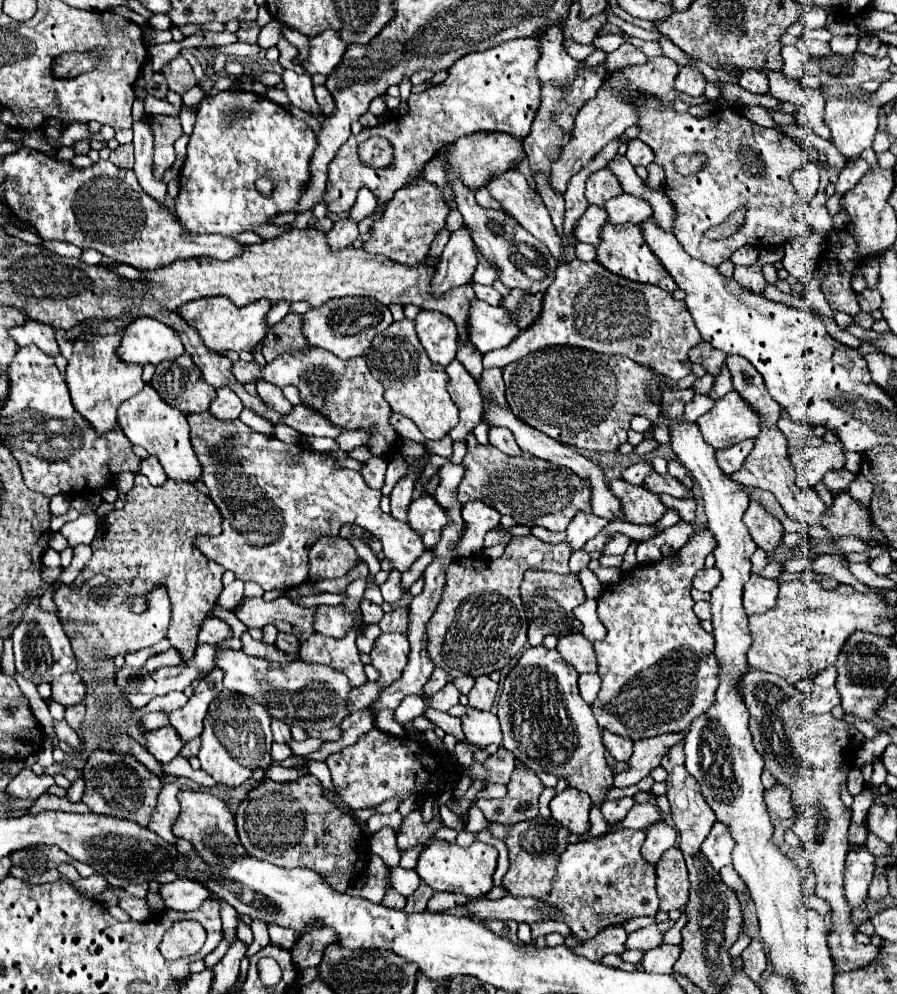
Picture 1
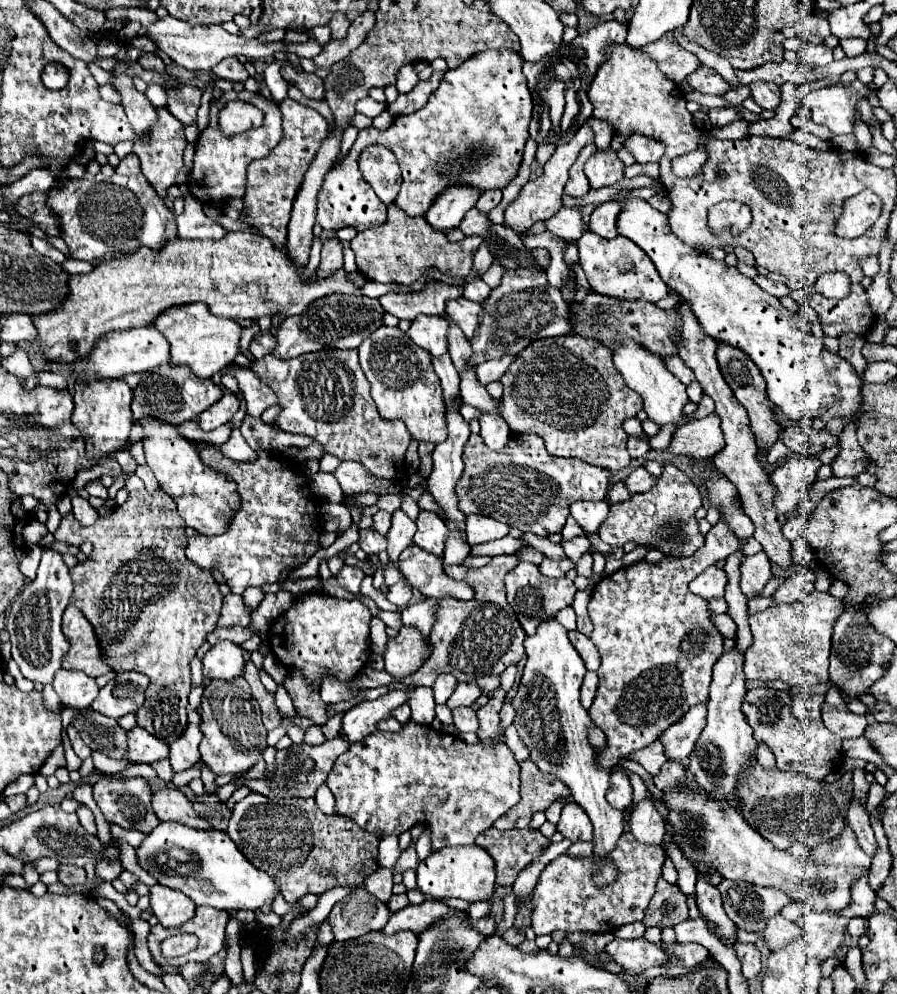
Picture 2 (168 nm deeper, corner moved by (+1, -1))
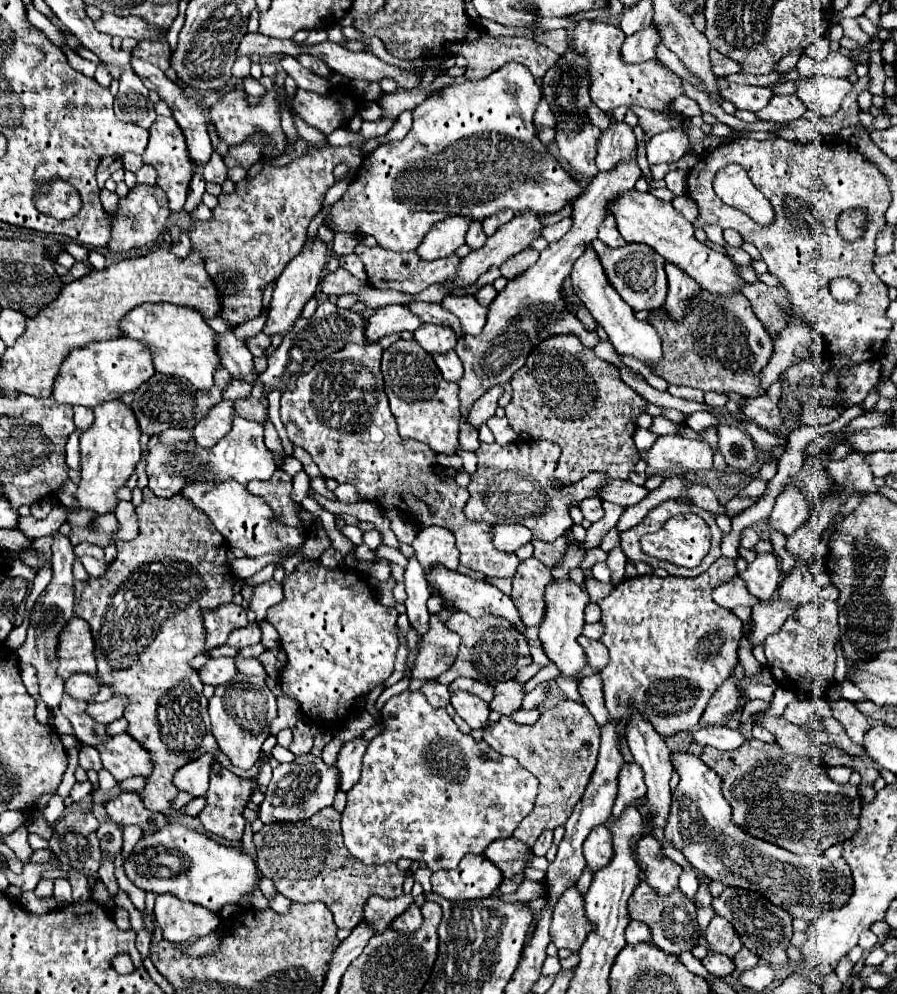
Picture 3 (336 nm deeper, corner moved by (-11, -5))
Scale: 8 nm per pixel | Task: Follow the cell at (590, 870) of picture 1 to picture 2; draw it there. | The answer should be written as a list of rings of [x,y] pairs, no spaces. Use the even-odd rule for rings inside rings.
[[[625,831],[619,841],[617,847],[607,853],[607,857],[603,859],[595,859],[595,857],[573,857],[573,855],[559,855],[555,861],[551,861],[539,875],[535,887],[533,887],[533,897],[531,897],[531,927],[537,935],[543,933],[553,933],[555,929],[561,931],[581,931],[581,933],[611,933],[617,927],[625,925],[625,923],[633,923],[633,921],[641,921],[645,915],[645,909],[655,893],[655,883],[661,875],[661,867],[665,863],[667,855],[661,847],[643,847],[643,843],[639,843],[629,831]],[[603,863],[613,863],[617,869],[617,877],[613,883],[609,883],[607,887],[597,887],[593,877],[595,873],[603,867]]]

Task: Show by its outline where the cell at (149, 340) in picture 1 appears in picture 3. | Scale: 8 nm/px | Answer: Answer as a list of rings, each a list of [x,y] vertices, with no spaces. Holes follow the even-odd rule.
[[[123,337],[109,341],[95,341],[85,347],[69,351],[67,359],[59,369],[59,375],[55,377],[53,399],[57,403],[67,403],[71,407],[83,405],[93,409],[105,401],[113,401],[129,391],[135,391],[141,383],[151,379],[153,373],[155,369],[151,363],[151,355],[147,355],[147,349],[141,343]]]

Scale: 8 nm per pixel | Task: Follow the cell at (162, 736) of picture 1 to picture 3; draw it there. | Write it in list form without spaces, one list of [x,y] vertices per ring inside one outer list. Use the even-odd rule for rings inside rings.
[[[119,733],[111,741],[97,745],[97,751],[101,755],[103,767],[117,781],[123,781],[135,775],[147,775],[147,771],[151,771],[149,769],[151,757],[127,733]]]

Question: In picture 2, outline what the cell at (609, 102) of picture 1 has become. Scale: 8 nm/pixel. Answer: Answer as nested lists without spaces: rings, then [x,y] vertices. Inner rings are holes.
[[[585,123],[567,145],[559,145],[559,147],[555,149],[555,153],[551,155],[551,159],[545,163],[543,175],[537,177],[535,181],[529,181],[529,183],[521,189],[519,199],[505,209],[505,225],[509,225],[513,231],[521,233],[521,231],[529,229],[529,227],[531,227],[535,221],[539,221],[539,219],[551,219],[551,217],[563,207],[563,187],[565,187],[567,179],[569,179],[569,167],[571,167],[571,165],[575,163],[575,159],[579,157],[579,151],[581,151],[587,143],[593,143],[593,139],[595,139],[595,133],[593,133],[591,125]]]

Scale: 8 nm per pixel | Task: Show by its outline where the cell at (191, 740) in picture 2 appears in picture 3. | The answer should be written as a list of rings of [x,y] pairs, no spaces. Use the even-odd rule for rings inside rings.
[[[203,755],[203,759],[191,761],[183,765],[175,777],[173,785],[179,791],[187,791],[191,797],[201,797],[209,789],[209,773],[211,773],[211,763],[215,763],[213,755]]]

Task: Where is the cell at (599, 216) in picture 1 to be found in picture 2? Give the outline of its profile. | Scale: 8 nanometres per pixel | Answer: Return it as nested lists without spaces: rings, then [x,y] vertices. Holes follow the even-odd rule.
[[[563,207],[553,219],[547,221],[547,231],[567,241],[577,241],[585,233],[585,227],[587,223],[583,221],[583,207]]]

